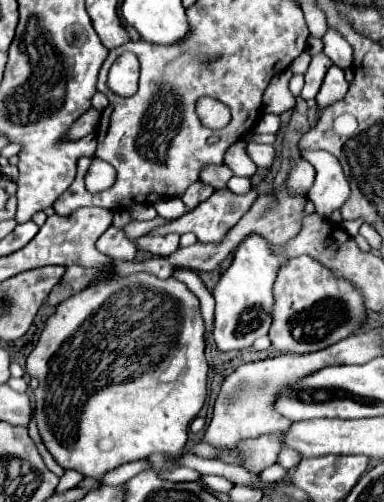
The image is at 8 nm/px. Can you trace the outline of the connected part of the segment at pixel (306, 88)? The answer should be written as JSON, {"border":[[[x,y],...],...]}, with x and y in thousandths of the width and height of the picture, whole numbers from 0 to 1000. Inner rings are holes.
{"border":[[[831,106],[810,118],[810,129],[794,145],[794,169],[784,177],[789,197],[820,197],[820,189],[841,165],[841,153],[862,129],[867,129],[867,122],[846,106]]]}

